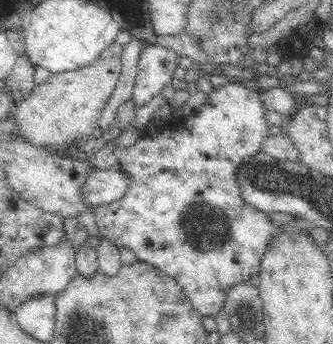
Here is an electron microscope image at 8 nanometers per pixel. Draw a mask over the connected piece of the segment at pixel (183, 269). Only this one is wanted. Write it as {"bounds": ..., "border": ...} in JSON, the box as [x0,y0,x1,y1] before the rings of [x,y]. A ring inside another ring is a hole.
{"bounds":[94,82,305,317],"border":[[[228,82],[219,88],[214,87],[213,91],[209,93],[208,102],[202,107],[197,108],[191,115],[183,115],[179,118],[172,117],[170,121],[157,123],[156,126],[151,126],[148,130],[141,132],[140,137],[137,138],[135,143],[121,149],[117,153],[117,156],[121,170],[125,172],[125,191],[115,201],[94,207],[95,224],[98,231],[105,237],[110,237],[117,247],[131,249],[135,253],[137,260],[151,263],[167,275],[174,277],[176,282],[181,286],[183,294],[201,316],[212,317],[215,313],[223,310],[233,287],[248,283],[253,275],[259,275],[264,255],[271,250],[278,250],[278,248],[273,247],[278,247],[280,244],[278,241],[281,238],[289,238],[289,240],[293,240],[294,242],[305,236],[305,224],[279,225],[279,223],[271,221],[270,212],[259,209],[244,198],[240,182],[241,169],[254,155],[265,152],[265,140],[271,137],[271,131],[269,131],[270,124],[267,122],[267,117],[265,117],[266,110],[267,108],[263,105],[260,93],[253,92],[251,88],[245,85],[245,82]]]}

